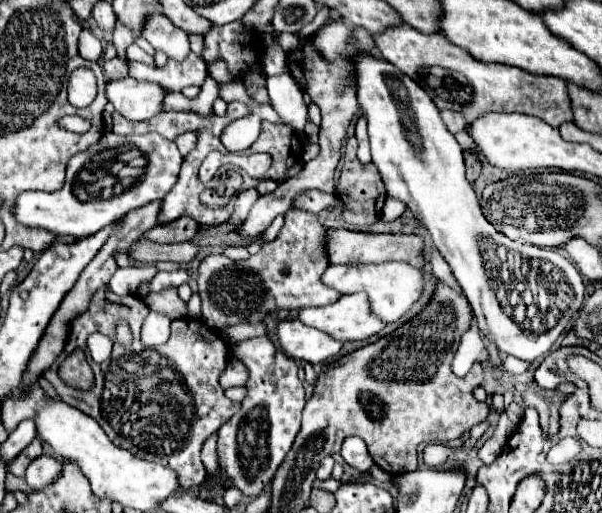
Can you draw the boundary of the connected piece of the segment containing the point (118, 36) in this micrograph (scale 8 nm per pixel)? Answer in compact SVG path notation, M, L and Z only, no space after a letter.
M116 23L116 29L114 29L114 47L116 47L120 59L122 59L122 51L126 51L128 45L132 45L132 41L134 41L134 37L130 35L130 29L126 29L120 23Z

